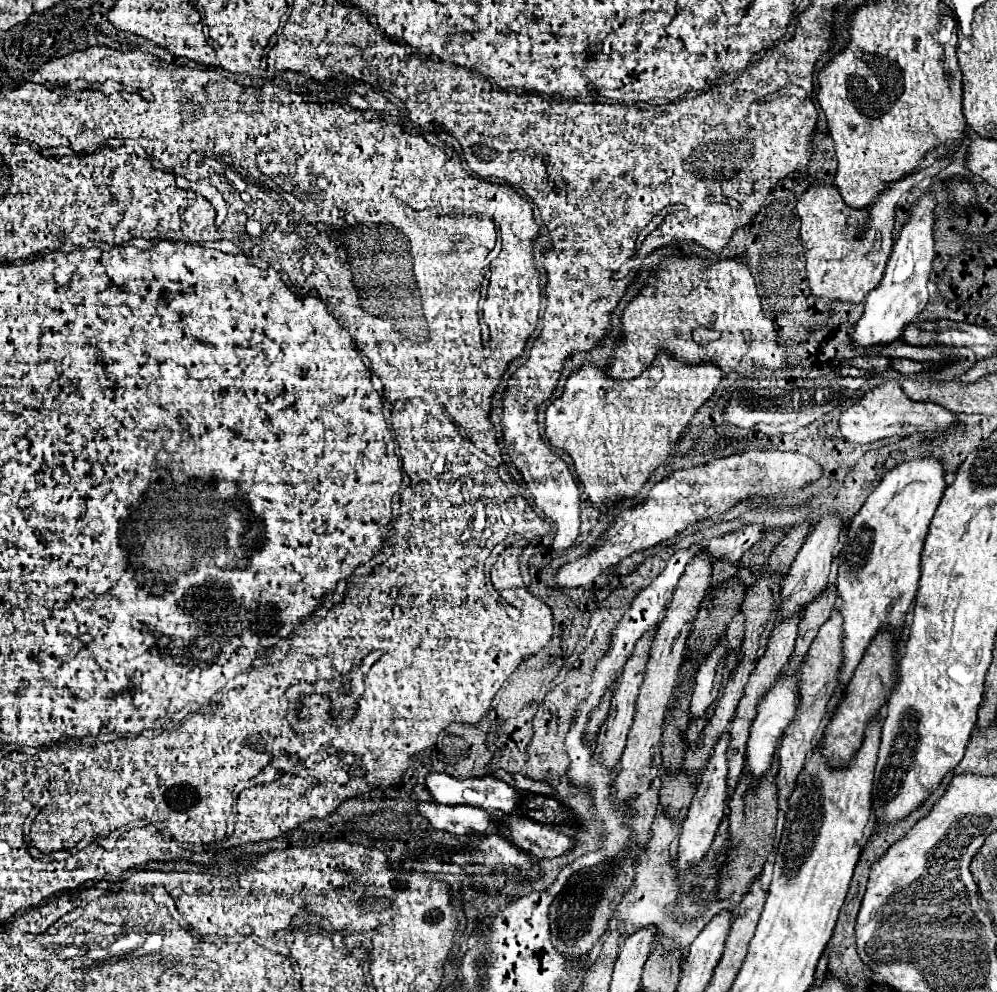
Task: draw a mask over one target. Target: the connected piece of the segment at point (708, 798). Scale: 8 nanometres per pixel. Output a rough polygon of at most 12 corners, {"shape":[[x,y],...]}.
{"shape":[[729,730],[707,760],[679,836],[679,872],[699,862],[725,814]]}

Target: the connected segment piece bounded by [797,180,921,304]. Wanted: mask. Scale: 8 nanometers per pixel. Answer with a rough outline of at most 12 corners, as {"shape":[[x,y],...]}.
{"shape":[[889,184],[873,210],[835,186],[797,202],[811,294],[863,302],[893,248]]}

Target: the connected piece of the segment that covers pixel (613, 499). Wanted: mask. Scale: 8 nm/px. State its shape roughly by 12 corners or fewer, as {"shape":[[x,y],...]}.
{"shape":[[659,354],[567,378],[545,436],[591,504],[635,498],[719,388]]}

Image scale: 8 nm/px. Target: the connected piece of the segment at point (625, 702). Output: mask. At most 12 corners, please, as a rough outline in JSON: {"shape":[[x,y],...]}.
{"shape":[[655,630],[647,632],[615,686],[595,756],[615,766],[633,724]]}

